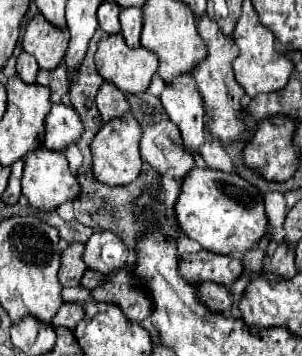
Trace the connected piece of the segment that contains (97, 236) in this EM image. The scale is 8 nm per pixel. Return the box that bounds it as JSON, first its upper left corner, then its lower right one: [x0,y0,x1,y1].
[82,232,120,274]

